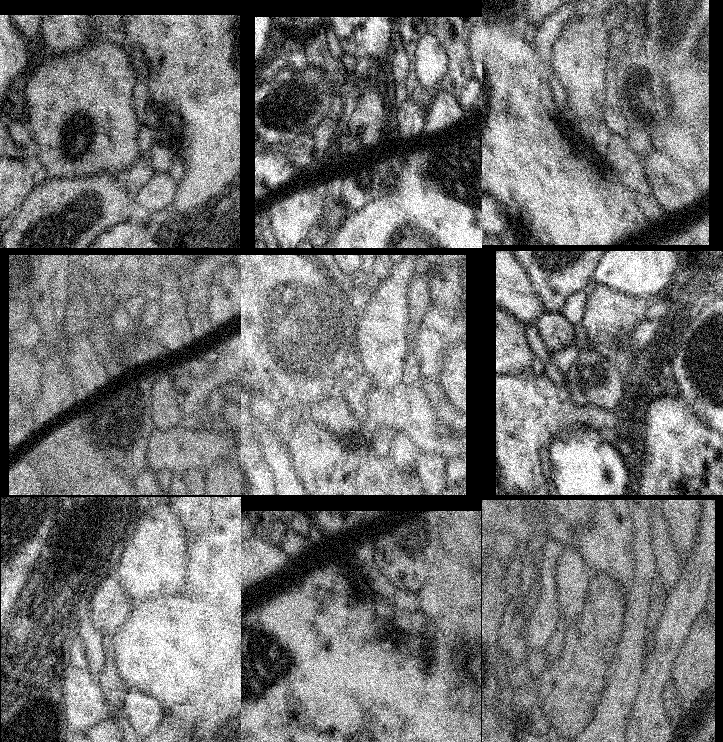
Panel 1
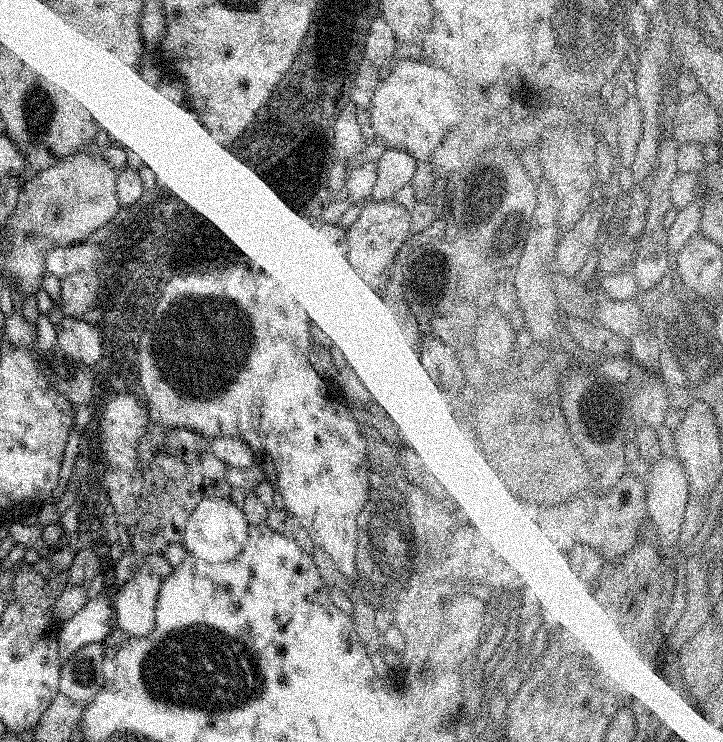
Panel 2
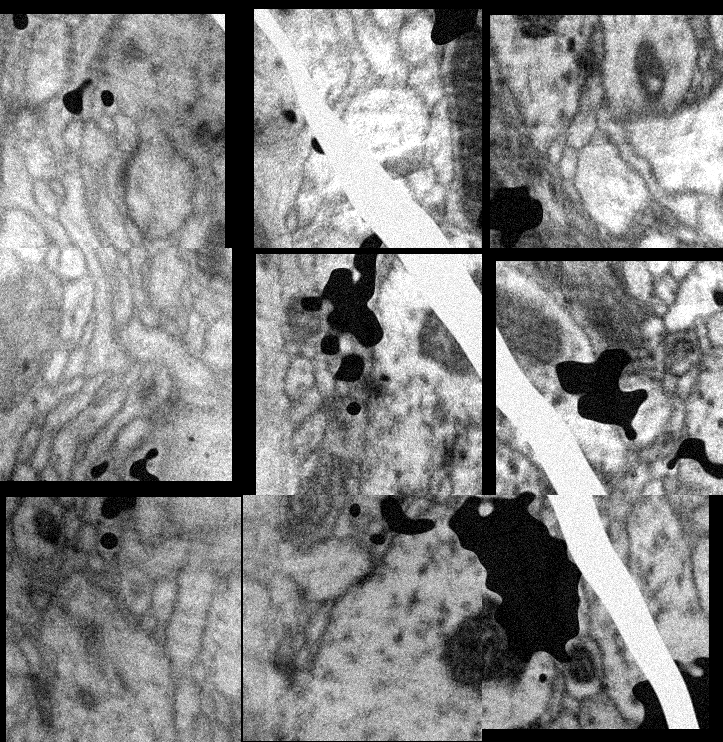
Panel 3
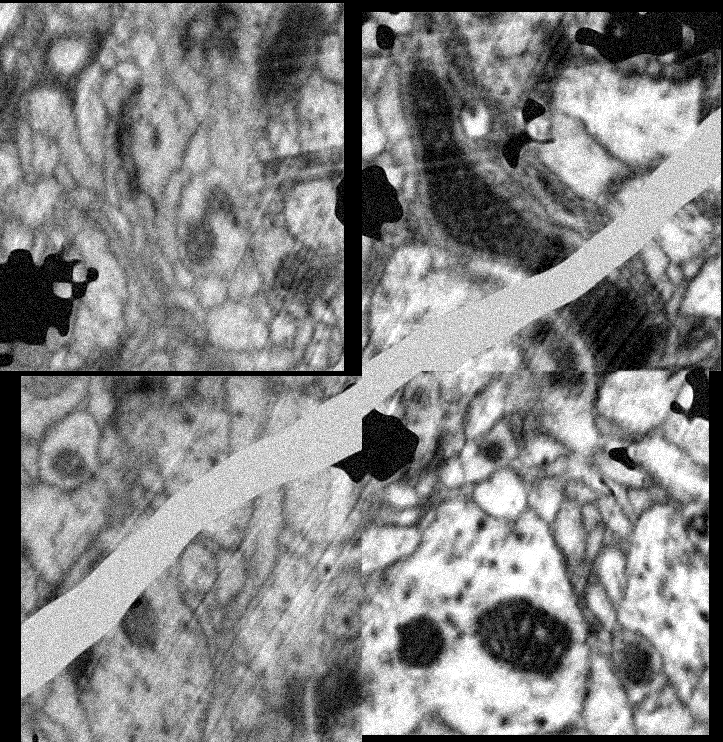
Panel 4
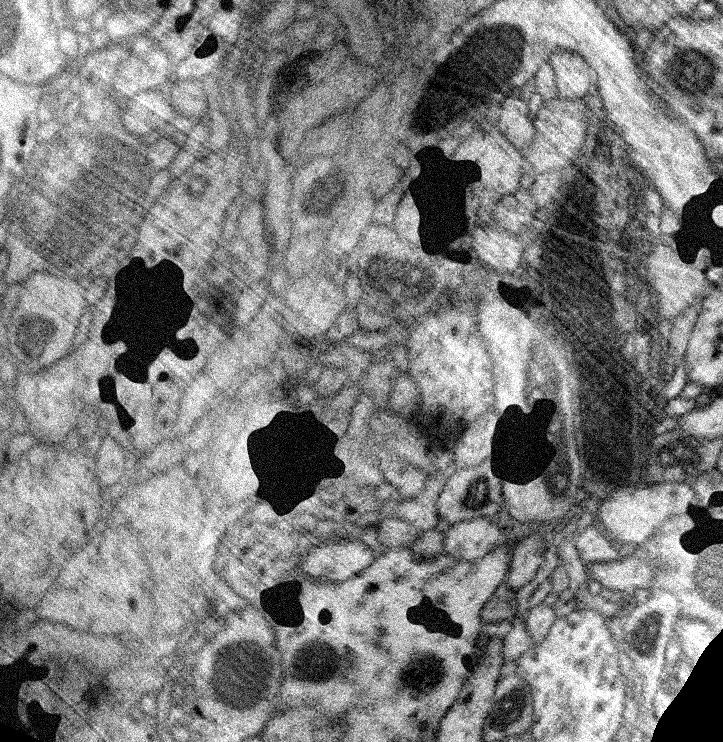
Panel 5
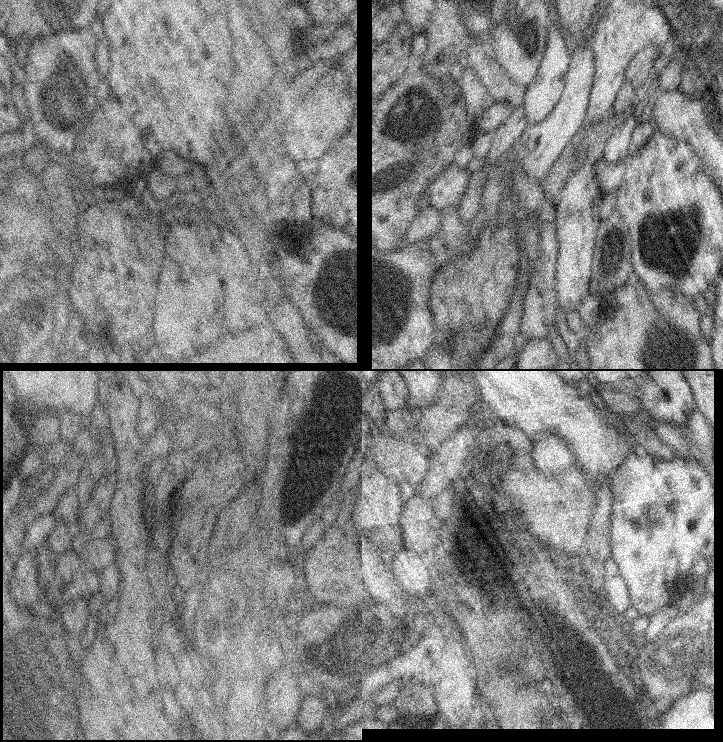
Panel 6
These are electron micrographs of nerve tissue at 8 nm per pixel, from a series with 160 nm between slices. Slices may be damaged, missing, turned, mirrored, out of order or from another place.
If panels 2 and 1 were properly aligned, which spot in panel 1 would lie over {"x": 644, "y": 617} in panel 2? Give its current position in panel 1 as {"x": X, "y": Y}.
{"x": 629, "y": 615}

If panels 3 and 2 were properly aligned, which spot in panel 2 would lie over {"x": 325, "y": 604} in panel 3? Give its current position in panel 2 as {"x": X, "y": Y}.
{"x": 362, "y": 618}

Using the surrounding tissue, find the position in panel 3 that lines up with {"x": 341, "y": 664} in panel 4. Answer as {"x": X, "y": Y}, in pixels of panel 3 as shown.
{"x": 298, "y": 668}

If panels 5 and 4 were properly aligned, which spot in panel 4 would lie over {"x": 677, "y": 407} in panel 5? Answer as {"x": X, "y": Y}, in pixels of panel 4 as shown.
{"x": 687, "y": 278}

